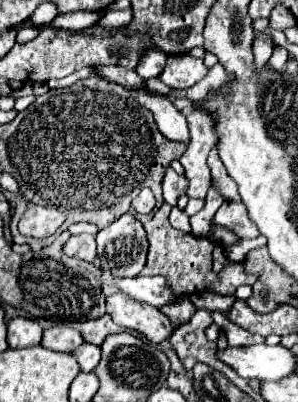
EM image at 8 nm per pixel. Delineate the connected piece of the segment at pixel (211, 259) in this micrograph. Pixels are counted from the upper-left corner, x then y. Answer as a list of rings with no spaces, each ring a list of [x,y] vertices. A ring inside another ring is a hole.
[[[164,203],[150,221],[144,223],[148,233],[150,251],[148,263],[140,275],[162,275],[166,277],[172,291],[180,295],[192,295],[200,291],[210,291],[216,295],[232,295],[240,285],[254,285],[254,275],[246,273],[244,263],[234,263],[224,255],[224,247],[206,237],[186,235],[168,223],[170,205]]]

